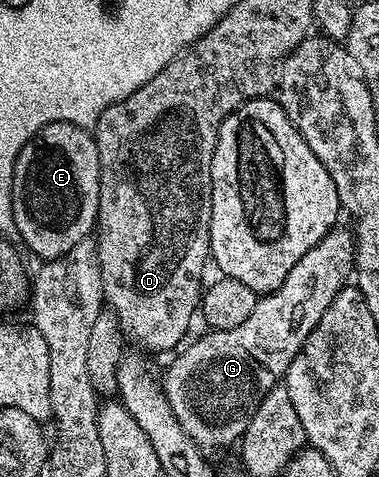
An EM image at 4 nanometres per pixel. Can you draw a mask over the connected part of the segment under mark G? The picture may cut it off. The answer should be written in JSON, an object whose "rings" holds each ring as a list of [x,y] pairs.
{"rings":[[[334,228],[325,234],[323,240],[319,240],[319,244],[311,248],[311,252],[307,252],[307,256],[303,256],[303,260],[299,260],[291,272],[287,272],[287,280],[283,280],[280,288],[260,295],[255,304],[255,312],[251,312],[243,324],[226,330],[210,329],[205,332],[209,334],[195,339],[193,343],[190,341],[176,355],[178,358],[169,367],[164,367],[161,387],[167,396],[167,404],[171,404],[175,420],[179,420],[183,432],[187,432],[195,445],[202,448],[236,447],[240,443],[247,432],[247,424],[265,393],[284,379],[291,360],[295,360],[307,336],[311,336],[315,324],[319,324],[323,312],[327,312],[331,300],[335,300],[337,293],[345,289],[354,273],[354,231],[341,229]]]}

